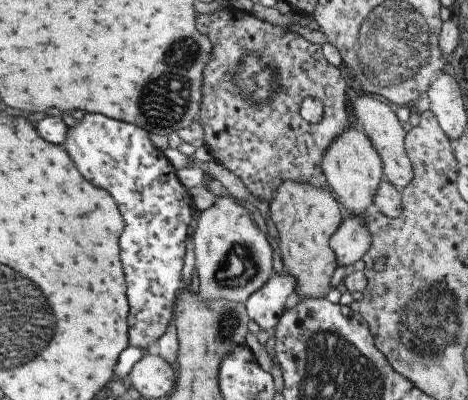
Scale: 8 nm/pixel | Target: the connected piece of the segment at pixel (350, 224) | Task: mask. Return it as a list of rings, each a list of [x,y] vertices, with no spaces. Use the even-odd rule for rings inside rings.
[[[348,214],[329,237],[328,245],[335,254],[337,267],[345,267],[357,262],[367,252],[370,242],[364,217]]]

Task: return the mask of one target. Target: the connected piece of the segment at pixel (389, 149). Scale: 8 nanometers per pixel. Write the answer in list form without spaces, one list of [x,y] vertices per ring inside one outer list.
[[[362,95],[356,97],[352,103],[353,116],[357,120],[356,126],[367,136],[373,150],[377,152],[379,160],[381,160],[382,176],[389,182],[395,190],[400,191],[406,184],[409,184],[413,178],[413,168],[411,168],[411,160],[405,154],[404,138],[405,132],[401,127],[402,122],[399,122],[395,113],[391,108],[377,98],[371,98],[371,95]]]

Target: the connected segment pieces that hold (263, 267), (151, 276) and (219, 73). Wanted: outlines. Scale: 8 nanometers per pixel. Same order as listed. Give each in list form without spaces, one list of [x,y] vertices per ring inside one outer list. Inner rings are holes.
[[[215,196],[214,203],[202,210],[193,235],[194,290],[201,300],[227,299],[244,303],[273,273],[272,240],[251,219],[249,210],[228,196]]]
[[[84,112],[83,118],[76,121],[75,126],[67,127],[62,147],[86,181],[109,193],[123,218],[124,227],[119,235],[118,250],[129,302],[126,316],[127,344],[131,348],[153,351],[157,340],[169,328],[176,293],[181,289],[185,232],[195,209],[191,195],[177,180],[177,170],[151,144],[149,133],[133,124],[113,120],[102,114]]]
[[[238,9],[215,10],[215,15],[196,13],[194,23],[211,43],[209,60],[201,74],[201,100],[195,122],[203,129],[203,145],[213,160],[233,172],[251,194],[267,204],[277,186],[287,180],[330,192],[320,164],[327,146],[348,126],[343,96],[349,82],[342,67],[325,60],[321,45],[308,42],[286,26],[271,26]],[[305,96],[322,102],[323,118],[317,124],[307,124],[297,114],[299,102]]]

